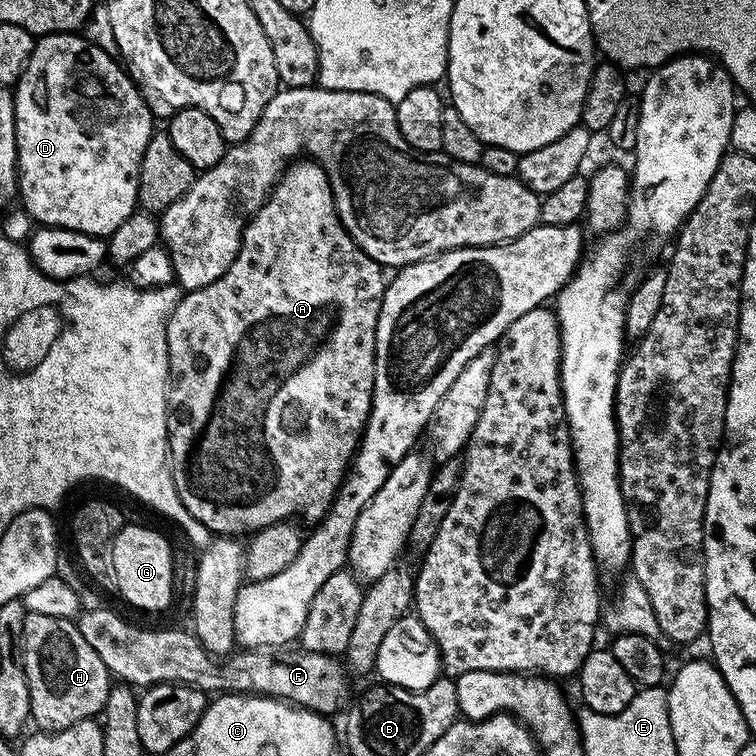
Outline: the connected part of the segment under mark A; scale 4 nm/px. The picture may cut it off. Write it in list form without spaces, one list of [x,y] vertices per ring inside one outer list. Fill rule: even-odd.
[[[297,158],[281,172],[280,179],[272,187],[272,191],[269,192],[264,205],[257,210],[256,215],[244,227],[244,233],[240,239],[240,249],[234,258],[234,262],[230,262],[230,270],[226,270],[226,274],[222,274],[222,278],[210,282],[210,286],[193,288],[181,295],[179,302],[176,303],[174,310],[170,314],[168,325],[166,326],[166,350],[168,351],[168,375],[170,377],[168,386],[168,459],[170,461],[172,477],[174,478],[174,486],[178,490],[178,498],[182,502],[182,506],[186,506],[186,510],[190,510],[193,518],[198,522],[202,522],[202,526],[206,526],[209,533],[215,534],[220,538],[240,538],[243,537],[243,532],[255,534],[260,529],[271,524],[283,524],[296,518],[292,516],[301,516],[304,520],[312,520],[311,522],[319,522],[324,519],[328,508],[332,505],[332,500],[336,497],[337,490],[344,483],[345,475],[352,463],[352,457],[356,455],[356,450],[360,447],[360,437],[364,430],[364,423],[368,421],[368,415],[372,409],[374,370],[376,369],[376,327],[378,326],[378,314],[384,301],[384,290],[386,287],[386,275],[384,276],[384,272],[385,269],[374,258],[367,256],[354,242],[354,238],[350,238],[350,234],[342,226],[340,215],[334,202],[332,187],[323,166],[311,158]]]

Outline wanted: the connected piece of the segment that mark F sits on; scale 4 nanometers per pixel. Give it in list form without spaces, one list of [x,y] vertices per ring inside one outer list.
[[[108,608],[81,611],[78,623],[82,638],[94,646],[98,658],[106,662],[109,673],[117,681],[140,690],[154,684],[191,684],[205,694],[243,692],[253,696],[270,696],[326,717],[331,717],[332,712],[340,707],[343,709],[349,703],[350,676],[345,665],[335,656],[303,650],[284,652],[288,650],[244,648],[233,651],[231,656],[217,658],[205,650],[195,631],[160,628],[151,632],[148,628],[131,628],[118,613]]]

